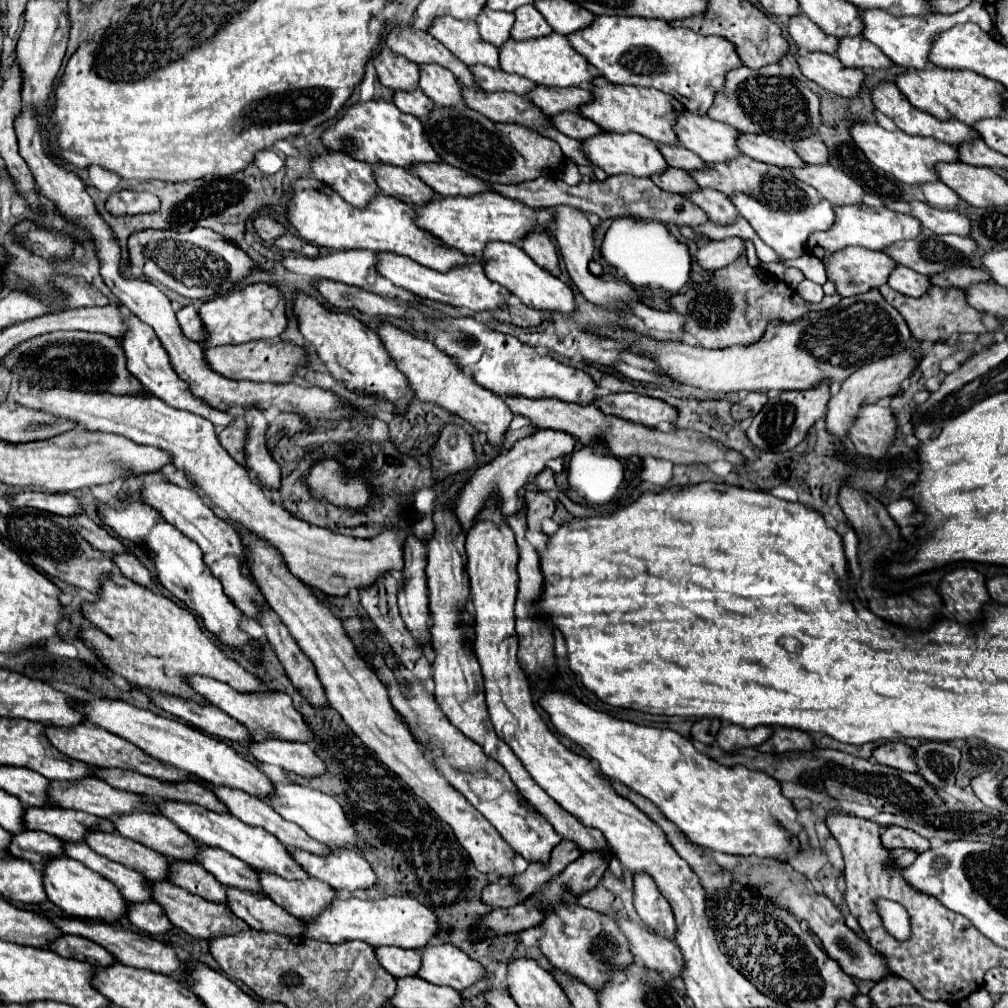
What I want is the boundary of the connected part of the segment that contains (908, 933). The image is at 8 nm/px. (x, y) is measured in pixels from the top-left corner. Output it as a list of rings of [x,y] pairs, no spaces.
[[[876,899],[876,913],[880,921],[884,923],[884,929],[896,939],[896,941],[906,941],[912,937],[912,927],[908,919],[908,911],[894,901],[888,899]]]

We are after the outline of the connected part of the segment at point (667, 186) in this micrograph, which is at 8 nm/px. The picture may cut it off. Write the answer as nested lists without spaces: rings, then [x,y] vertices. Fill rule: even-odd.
[[[672,167],[668,171],[664,171],[664,175],[654,175],[652,181],[658,187],[662,187],[664,191],[680,193],[680,195],[688,195],[688,193],[694,193],[700,189],[690,173],[680,171],[680,169],[672,169]]]

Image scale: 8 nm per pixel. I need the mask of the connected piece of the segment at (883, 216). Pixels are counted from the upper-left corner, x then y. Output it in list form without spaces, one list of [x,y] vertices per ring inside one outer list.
[[[860,203],[860,205],[848,205],[848,207],[834,207],[834,211],[836,211],[834,227],[830,231],[812,235],[808,239],[810,249],[822,249],[830,255],[846,247],[866,247],[872,251],[884,251],[898,241],[916,239],[922,233],[922,225],[918,219],[914,219],[912,215],[890,211],[886,207],[868,207]]]

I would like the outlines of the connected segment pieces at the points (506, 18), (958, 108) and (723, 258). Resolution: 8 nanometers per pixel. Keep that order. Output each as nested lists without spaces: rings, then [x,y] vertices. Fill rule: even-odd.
[[[484,7],[484,11],[476,19],[482,39],[486,39],[488,43],[494,43],[496,47],[502,47],[510,39],[510,31],[512,31],[514,21],[516,21],[514,13],[492,11],[488,7]]]
[[[930,67],[924,71],[908,71],[896,77],[896,87],[908,97],[908,101],[916,109],[926,111],[938,119],[956,119],[974,125],[982,119],[1004,115],[1006,87],[970,71],[944,71],[940,67]]]
[[[728,237],[702,245],[696,259],[704,269],[720,269],[734,263],[742,253],[746,253],[746,241],[740,237]]]

